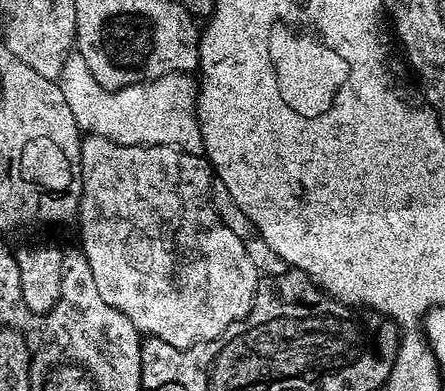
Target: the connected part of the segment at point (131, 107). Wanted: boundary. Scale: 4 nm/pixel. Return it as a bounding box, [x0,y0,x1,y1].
[57,52,203,154]

